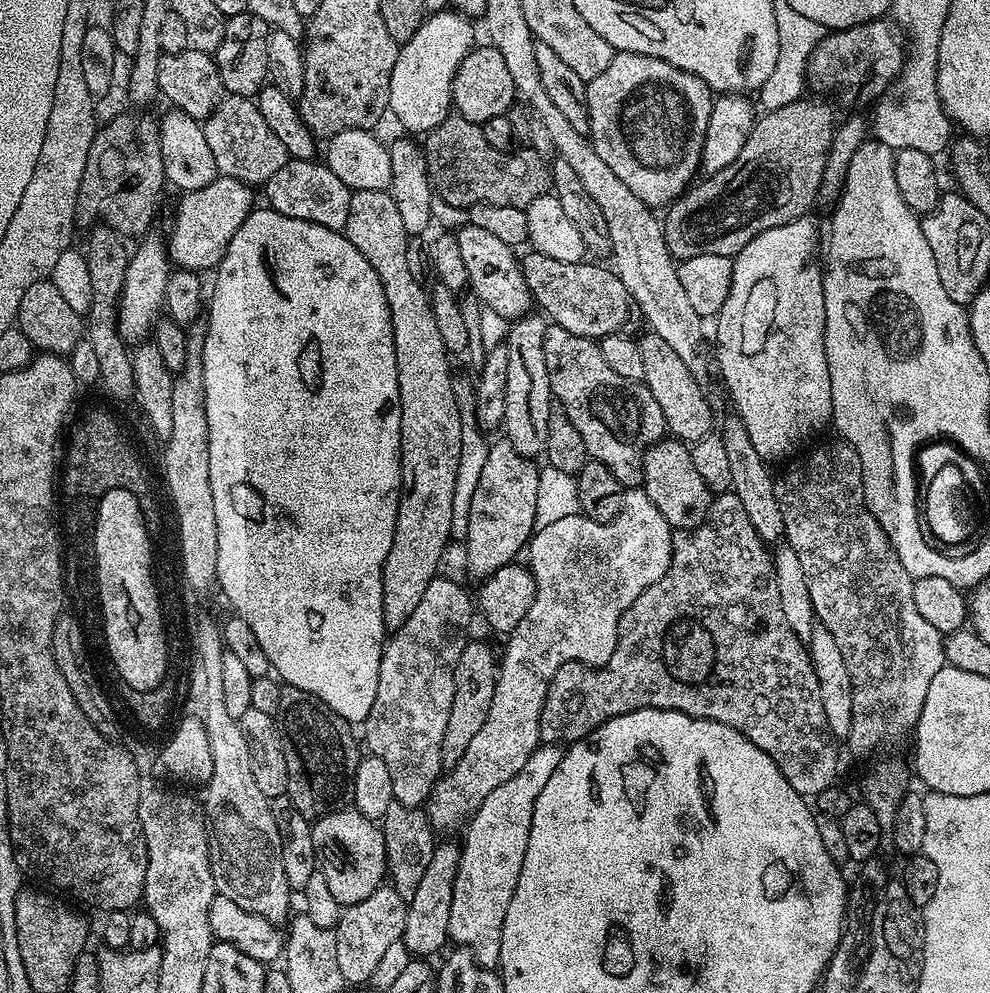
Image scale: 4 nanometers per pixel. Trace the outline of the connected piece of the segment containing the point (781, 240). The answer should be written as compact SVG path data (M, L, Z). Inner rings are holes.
M811 215L799 216L794 222L786 222L782 226L774 226L774 230L766 230L758 234L732 260L732 285L730 294L715 317L716 344L714 340L714 360L720 363L720 376L728 387L728 396L732 399L735 415L746 426L746 434L750 434L750 443L764 460L775 462L792 456L815 432L832 424L832 395L830 394L830 370L826 362L824 349L824 331L826 330L826 306L824 305L824 273L822 260L816 257L816 224Z

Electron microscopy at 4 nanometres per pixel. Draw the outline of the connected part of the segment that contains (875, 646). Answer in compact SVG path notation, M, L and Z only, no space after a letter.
M837 442L837 444L824 444L821 448L816 448L801 464L796 464L785 476L775 477L776 485L774 494L778 498L778 506L782 506L782 522L784 523L784 535L786 542L798 554L798 562L802 565L802 574L806 574L806 587L810 589L810 602L816 614L816 619L826 630L830 630L834 642L838 642L838 650L842 650L842 658L846 658L846 670L850 670L850 686L852 687L852 697L854 698L854 718L850 722L850 734L846 738L856 752L876 752L879 748L888 748L891 744L900 744L913 735L913 729L922 714L923 702L926 700L927 691L930 684L940 668L945 666L944 659L944 636L922 614L918 614L918 606L914 606L914 592L912 586L914 577L902 566L898 554L890 546L888 536L884 533L884 528L878 526L874 514L864 501L864 483L862 482L862 462L858 462L858 454L852 449L851 444Z

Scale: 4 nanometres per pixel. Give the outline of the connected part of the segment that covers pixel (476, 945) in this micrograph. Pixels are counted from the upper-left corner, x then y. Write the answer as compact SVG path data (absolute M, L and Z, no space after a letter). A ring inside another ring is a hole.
M541 743L510 782L502 782L498 790L486 794L463 829L454 898L450 898L448 939L453 945L468 949L484 968L495 969L499 965L502 926L510 898L514 898L514 886L518 886L518 874L522 874L530 826L534 822L534 802L538 802L546 778L558 770L558 762L562 762L564 754L565 749L559 744Z

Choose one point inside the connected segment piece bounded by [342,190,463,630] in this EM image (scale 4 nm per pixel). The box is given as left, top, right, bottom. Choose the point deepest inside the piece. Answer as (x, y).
(431, 441)

